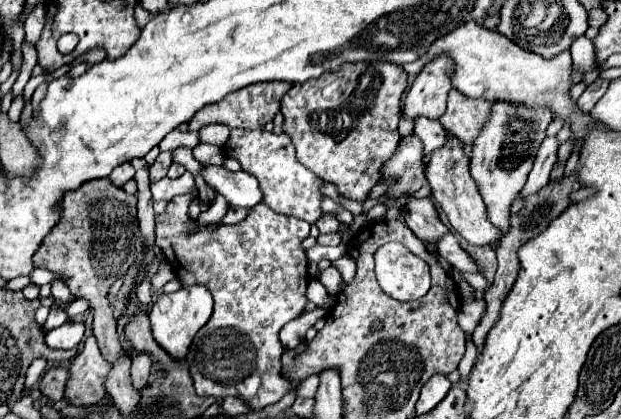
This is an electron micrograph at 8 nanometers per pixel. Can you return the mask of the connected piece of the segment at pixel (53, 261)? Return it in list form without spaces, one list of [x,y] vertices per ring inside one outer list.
[[[107,177],[83,183],[77,191],[65,193],[59,223],[45,237],[35,253],[35,267],[49,269],[67,277],[71,293],[91,303],[95,311],[95,339],[105,361],[113,363],[121,353],[117,323],[107,301],[109,287],[127,275],[135,263],[139,249],[139,223],[137,223],[137,197],[115,187]]]

